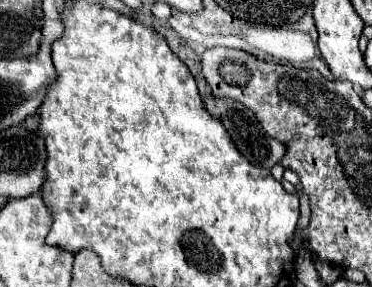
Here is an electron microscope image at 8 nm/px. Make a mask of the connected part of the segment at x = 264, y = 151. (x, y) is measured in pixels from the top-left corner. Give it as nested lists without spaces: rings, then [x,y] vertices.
[[[207,95],[203,101],[205,101],[207,111],[211,111],[213,117],[221,119],[221,123],[223,123],[225,129],[229,131],[229,135],[231,135],[233,143],[237,145],[237,149],[241,151],[241,155],[245,155],[251,163],[255,163],[255,165],[259,165],[259,167],[265,167],[265,169],[271,169],[275,163],[281,161],[281,157],[285,155],[283,143],[279,143],[277,139],[273,139],[271,135],[267,135],[267,133],[261,129],[259,121],[255,119],[255,115],[253,115],[251,109],[247,109],[245,105],[237,103],[235,99],[229,99],[229,97]]]

